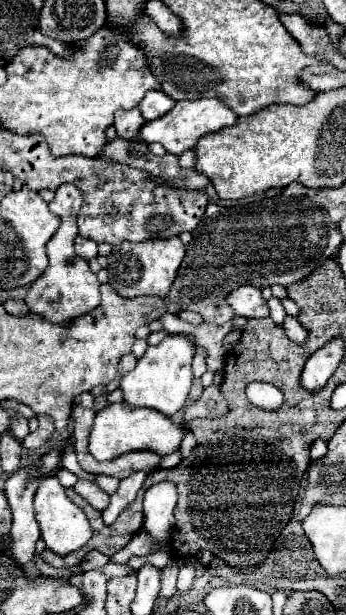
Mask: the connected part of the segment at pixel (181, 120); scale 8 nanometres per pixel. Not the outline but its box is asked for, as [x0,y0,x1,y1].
[139,98,237,156]

